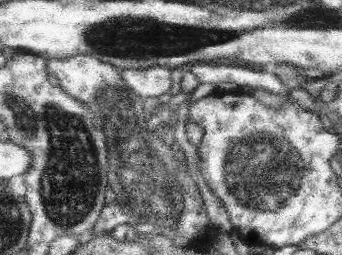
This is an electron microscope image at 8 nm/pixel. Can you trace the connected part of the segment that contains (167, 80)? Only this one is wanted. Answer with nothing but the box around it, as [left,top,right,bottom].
[123,67,174,97]

